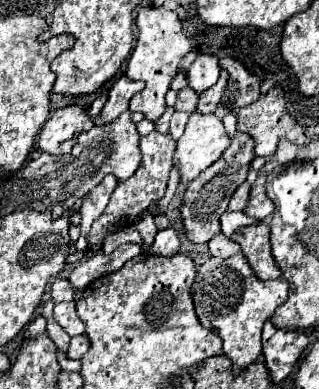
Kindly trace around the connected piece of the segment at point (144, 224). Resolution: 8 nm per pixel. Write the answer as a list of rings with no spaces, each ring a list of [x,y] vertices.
[[[144,211],[144,213],[140,215],[140,219],[134,223],[134,227],[136,227],[138,233],[142,235],[144,241],[144,245],[142,246],[143,253],[148,253],[148,249],[150,248],[150,245],[152,245],[158,232],[158,227],[156,227],[154,221],[152,221],[152,215],[150,215],[148,211]]]

